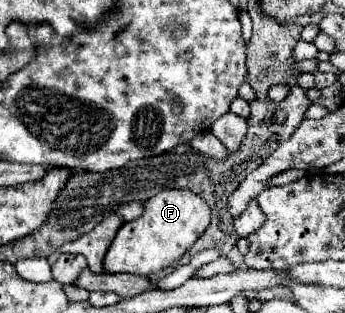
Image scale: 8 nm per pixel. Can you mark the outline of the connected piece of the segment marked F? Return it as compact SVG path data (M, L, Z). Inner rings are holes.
M161 191L153 199L145 201L145 213L125 223L103 261L107 273L133 273L133 275L153 275L179 261L195 241L205 233L211 219L209 205L191 191Z

